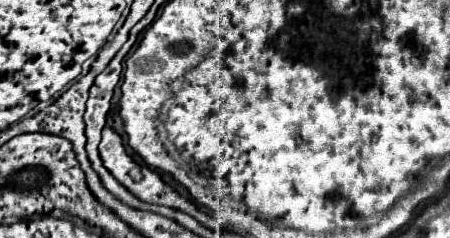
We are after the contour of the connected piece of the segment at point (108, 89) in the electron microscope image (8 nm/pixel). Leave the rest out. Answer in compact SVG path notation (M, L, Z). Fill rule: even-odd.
M130 37L124 47L118 51L118 55L108 63L108 67L96 77L94 85L90 87L90 97L86 103L86 113L84 113L84 121L86 121L86 151L90 157L90 163L94 167L94 171L100 175L102 183L106 185L106 189L110 193L114 193L114 189L118 187L118 181L112 177L112 173L104 167L100 153L98 153L98 143L100 143L100 131L106 125L106 113L110 109L110 99L114 93L114 87L120 81L120 71L122 71L122 59L124 55L130 51L130 47L134 45L136 37Z

